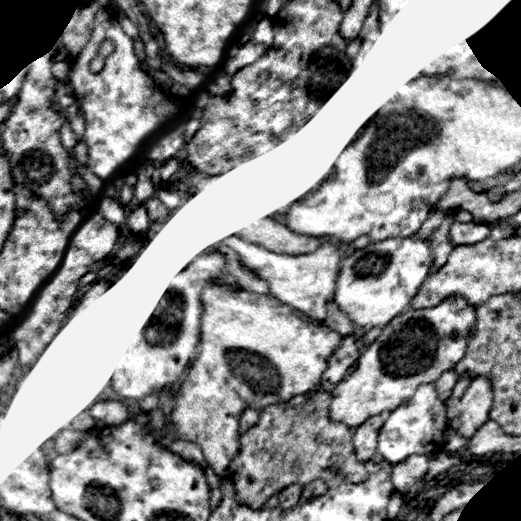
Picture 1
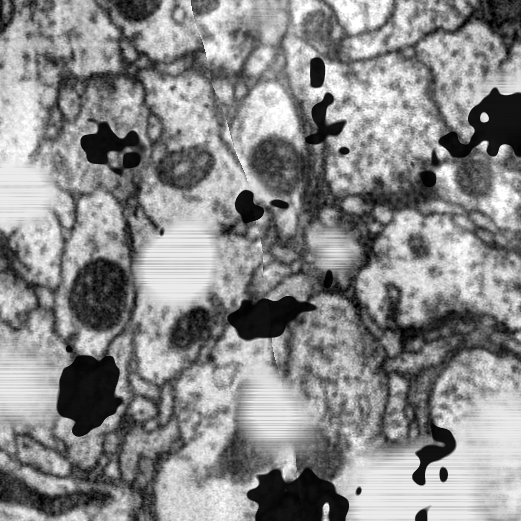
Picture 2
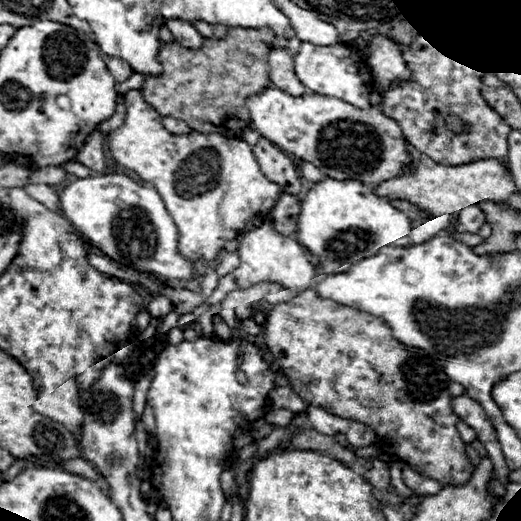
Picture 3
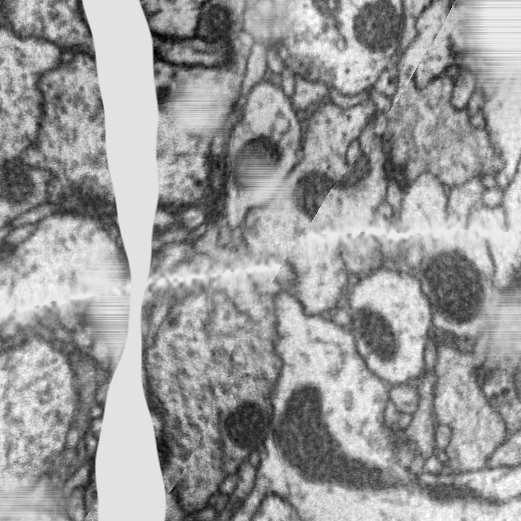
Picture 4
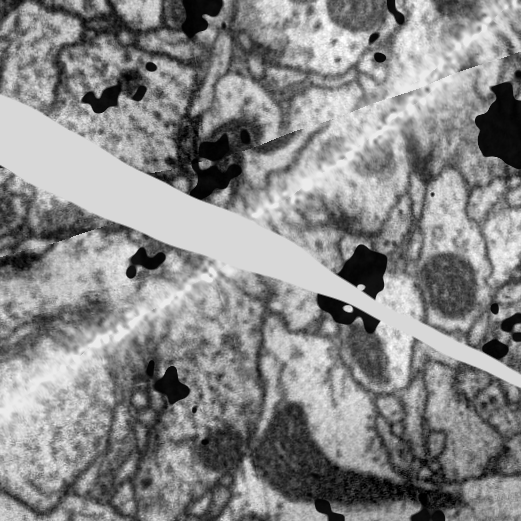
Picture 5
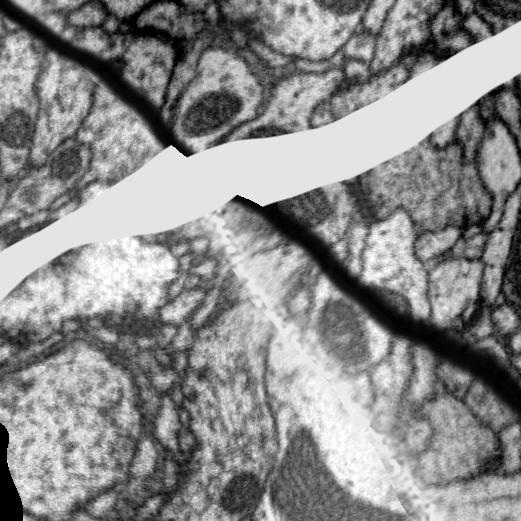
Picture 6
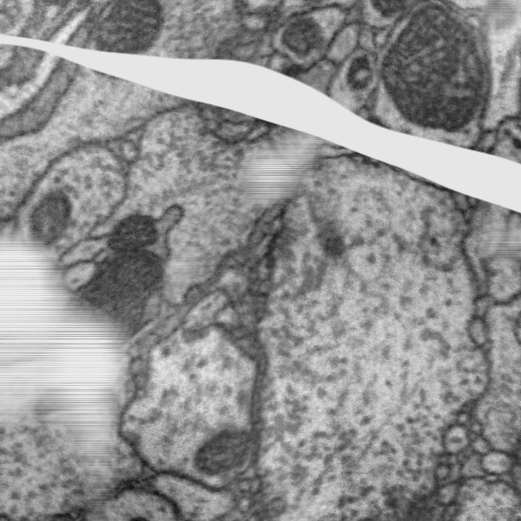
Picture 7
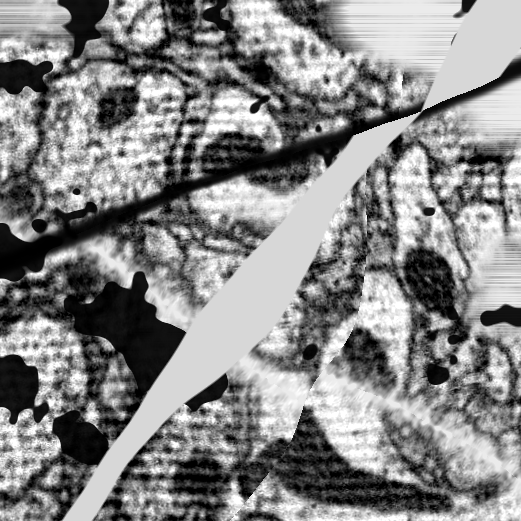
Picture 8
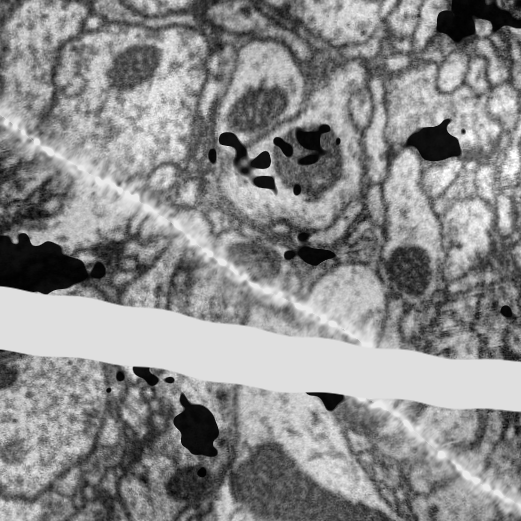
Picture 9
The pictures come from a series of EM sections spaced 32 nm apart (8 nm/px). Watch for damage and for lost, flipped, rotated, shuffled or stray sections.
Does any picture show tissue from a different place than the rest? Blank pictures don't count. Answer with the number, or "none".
7

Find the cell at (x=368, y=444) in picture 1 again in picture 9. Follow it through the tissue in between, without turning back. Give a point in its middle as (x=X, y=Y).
(x=437, y=180)

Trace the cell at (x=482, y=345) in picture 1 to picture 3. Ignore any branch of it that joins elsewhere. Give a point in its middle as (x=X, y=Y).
(x=448, y=72)

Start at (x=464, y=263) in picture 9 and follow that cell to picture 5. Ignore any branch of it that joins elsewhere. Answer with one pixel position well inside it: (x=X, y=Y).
(x=513, y=253)

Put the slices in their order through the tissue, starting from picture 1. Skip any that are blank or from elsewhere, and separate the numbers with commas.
1, 2, 3, 4, 5, 6, 8, 9

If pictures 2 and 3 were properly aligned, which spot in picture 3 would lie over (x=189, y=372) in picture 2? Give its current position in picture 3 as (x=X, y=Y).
(x=421, y=244)

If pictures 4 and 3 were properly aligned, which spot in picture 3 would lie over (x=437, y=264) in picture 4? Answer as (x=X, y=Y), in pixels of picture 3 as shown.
(x=321, y=151)

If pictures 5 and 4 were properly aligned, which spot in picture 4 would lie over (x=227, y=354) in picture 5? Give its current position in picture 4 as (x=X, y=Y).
(x=216, y=366)

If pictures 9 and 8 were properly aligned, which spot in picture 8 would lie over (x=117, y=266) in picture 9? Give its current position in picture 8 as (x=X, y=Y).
(x=88, y=289)

